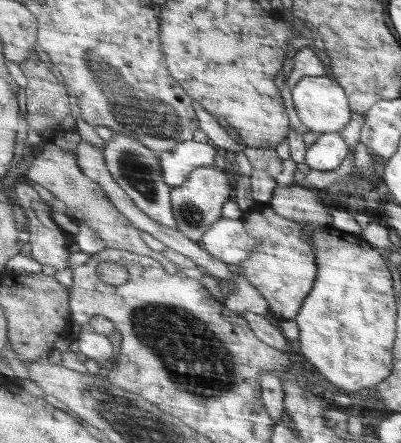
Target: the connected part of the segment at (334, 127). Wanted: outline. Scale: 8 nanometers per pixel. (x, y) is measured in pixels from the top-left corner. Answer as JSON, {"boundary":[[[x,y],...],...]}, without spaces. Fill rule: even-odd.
{"boundary":[[[331,75],[304,77],[292,90],[292,95],[299,119],[311,131],[340,132],[353,119],[354,110],[351,107],[350,97],[346,89]]]}

